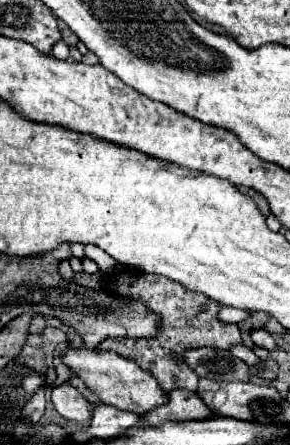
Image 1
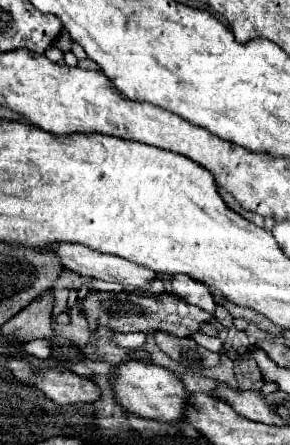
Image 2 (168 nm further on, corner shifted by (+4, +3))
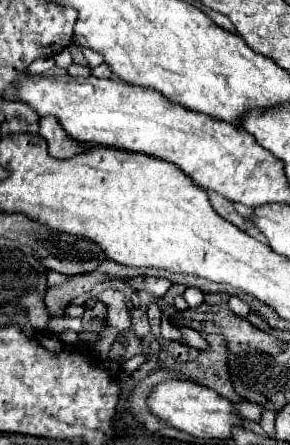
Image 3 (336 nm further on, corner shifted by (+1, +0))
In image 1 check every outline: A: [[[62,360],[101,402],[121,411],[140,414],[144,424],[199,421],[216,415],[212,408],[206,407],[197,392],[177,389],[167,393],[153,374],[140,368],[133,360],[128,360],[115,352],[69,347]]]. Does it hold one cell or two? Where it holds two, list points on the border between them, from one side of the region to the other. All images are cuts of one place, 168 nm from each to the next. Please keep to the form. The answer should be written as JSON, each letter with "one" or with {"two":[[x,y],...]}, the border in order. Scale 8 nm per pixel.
{"A":{"two":[[168,393],[166,402],[141,415]]}}

